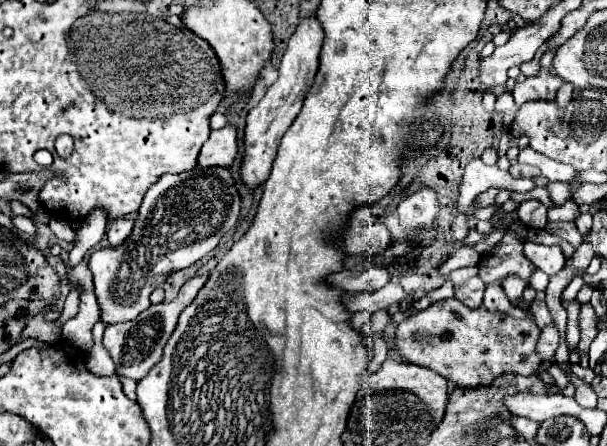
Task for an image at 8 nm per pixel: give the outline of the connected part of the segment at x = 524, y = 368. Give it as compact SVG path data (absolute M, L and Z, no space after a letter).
M446 298L440 302L430 304L426 310L420 310L406 318L398 326L396 332L396 350L398 354L414 364L422 364L438 374L442 374L446 380L454 382L462 390L476 390L490 386L496 378L504 374L522 374L522 376L534 376L540 368L538 356L534 354L534 346L540 336L540 328L534 320L520 320L512 318L504 312L490 312L484 306L468 308L456 298Z

